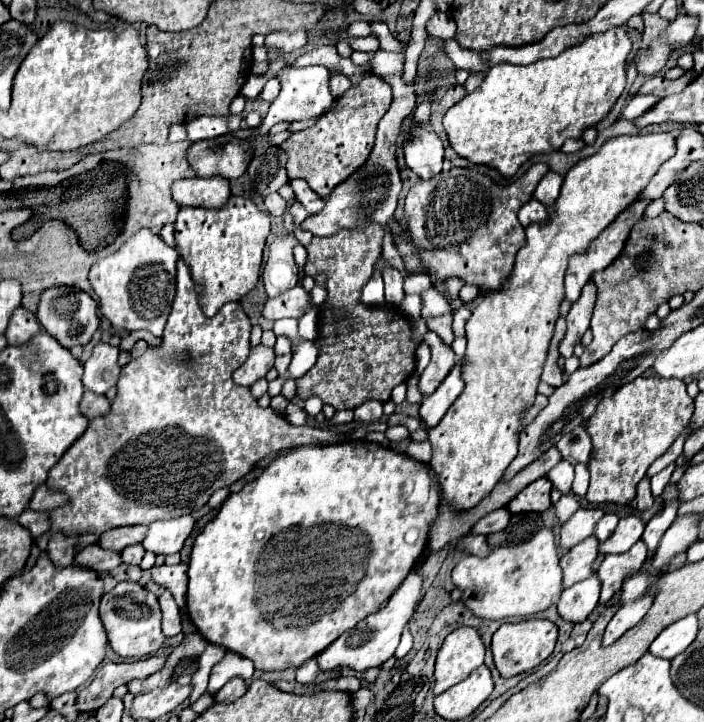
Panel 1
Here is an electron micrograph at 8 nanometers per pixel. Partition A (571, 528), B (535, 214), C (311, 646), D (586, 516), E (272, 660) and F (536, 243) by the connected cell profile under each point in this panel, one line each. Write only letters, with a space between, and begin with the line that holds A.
A D
B
C E
F

